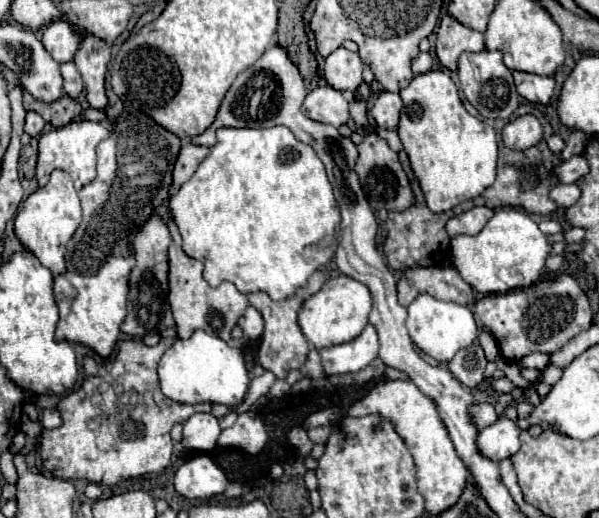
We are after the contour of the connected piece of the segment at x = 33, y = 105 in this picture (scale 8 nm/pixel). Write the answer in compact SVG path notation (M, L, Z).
M24 91L24 109L26 111L38 111L38 115L42 115L42 119L52 127L64 127L64 125L72 123L82 111L80 103L76 99L70 99L68 95L46 105L46 103L30 97L26 91Z

